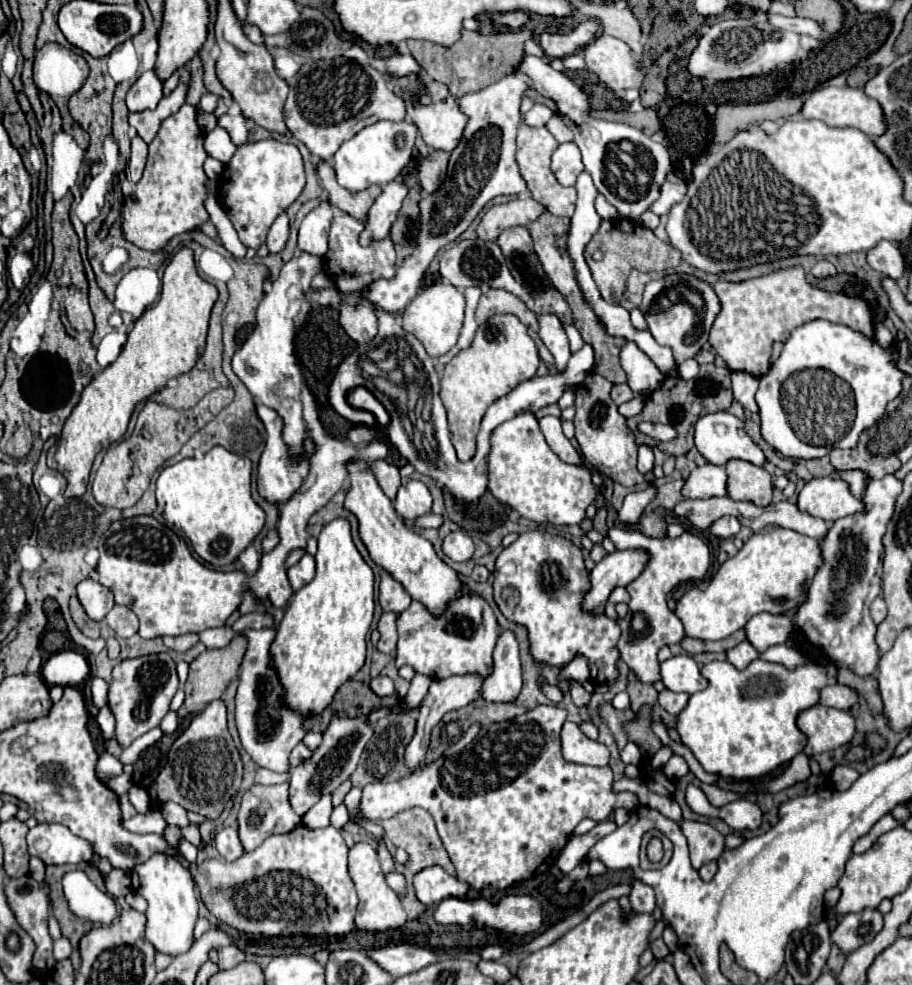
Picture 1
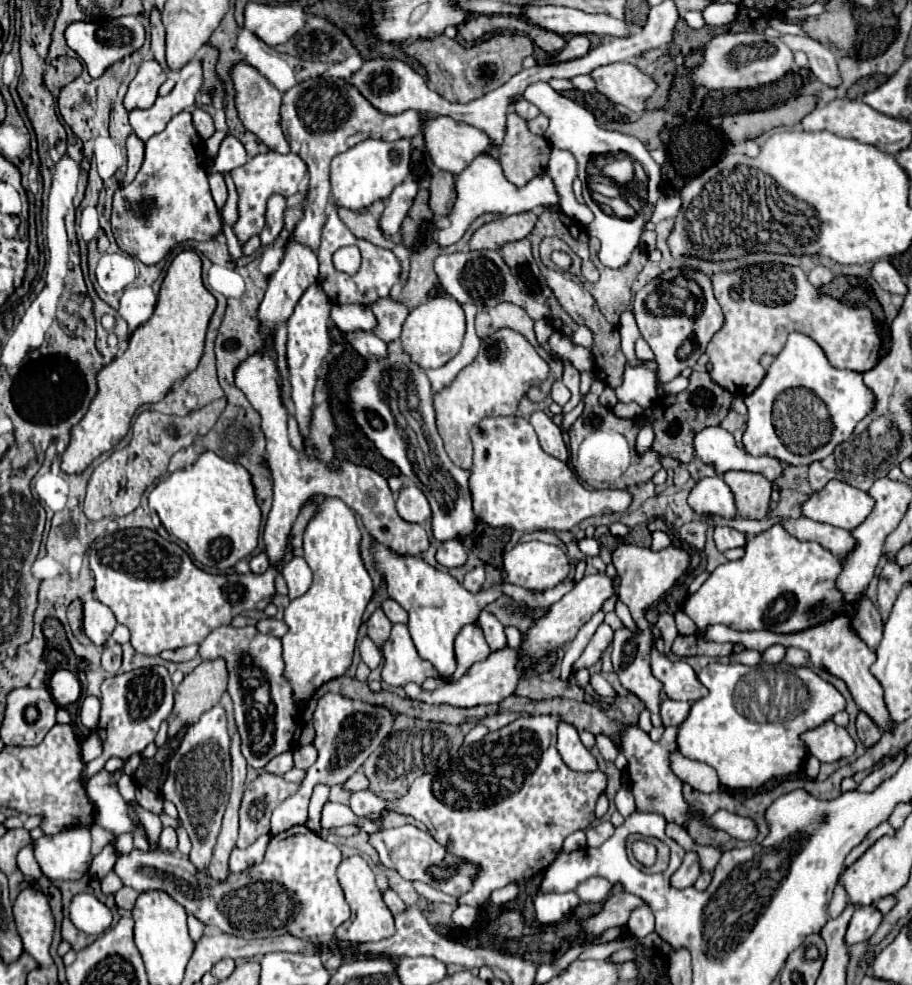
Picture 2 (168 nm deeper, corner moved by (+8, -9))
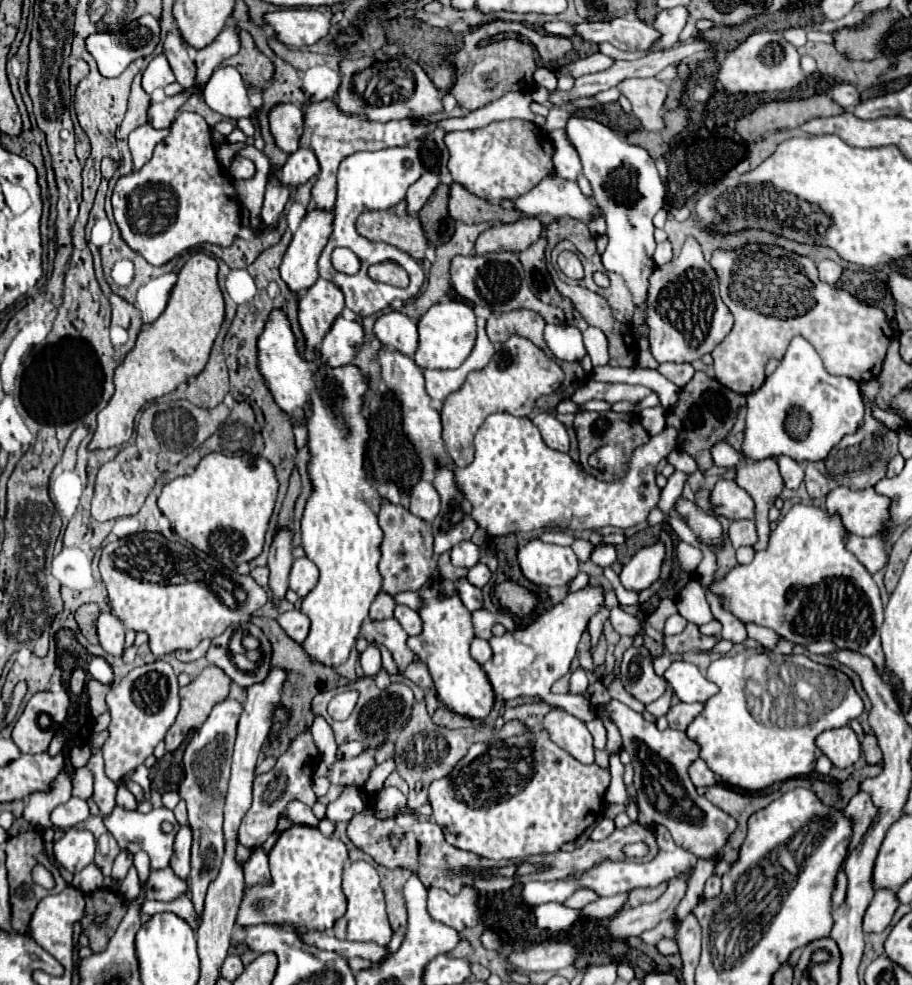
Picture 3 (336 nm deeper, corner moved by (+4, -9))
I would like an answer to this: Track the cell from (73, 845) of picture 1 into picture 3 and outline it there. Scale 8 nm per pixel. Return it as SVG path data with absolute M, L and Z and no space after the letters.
M70 828L60 840L54 842L54 860L70 874L76 874L94 860L94 850L96 840L90 832Z

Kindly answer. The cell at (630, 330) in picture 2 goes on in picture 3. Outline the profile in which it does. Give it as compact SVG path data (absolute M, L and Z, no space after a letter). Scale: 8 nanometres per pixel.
M660 364L658 366L658 372L662 374L662 376L666 376L670 382L674 382L674 384L678 384L680 388L686 384L686 382L690 382L690 378L694 376L694 368L692 364Z

